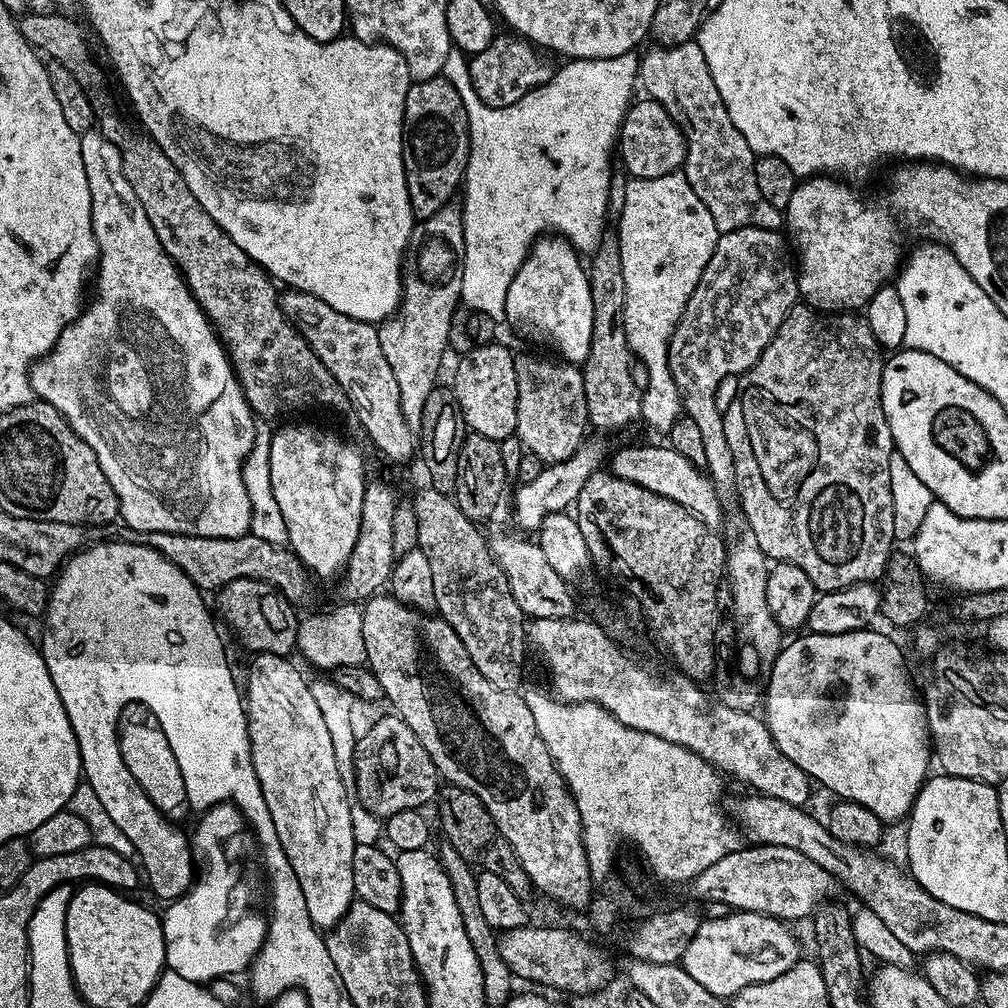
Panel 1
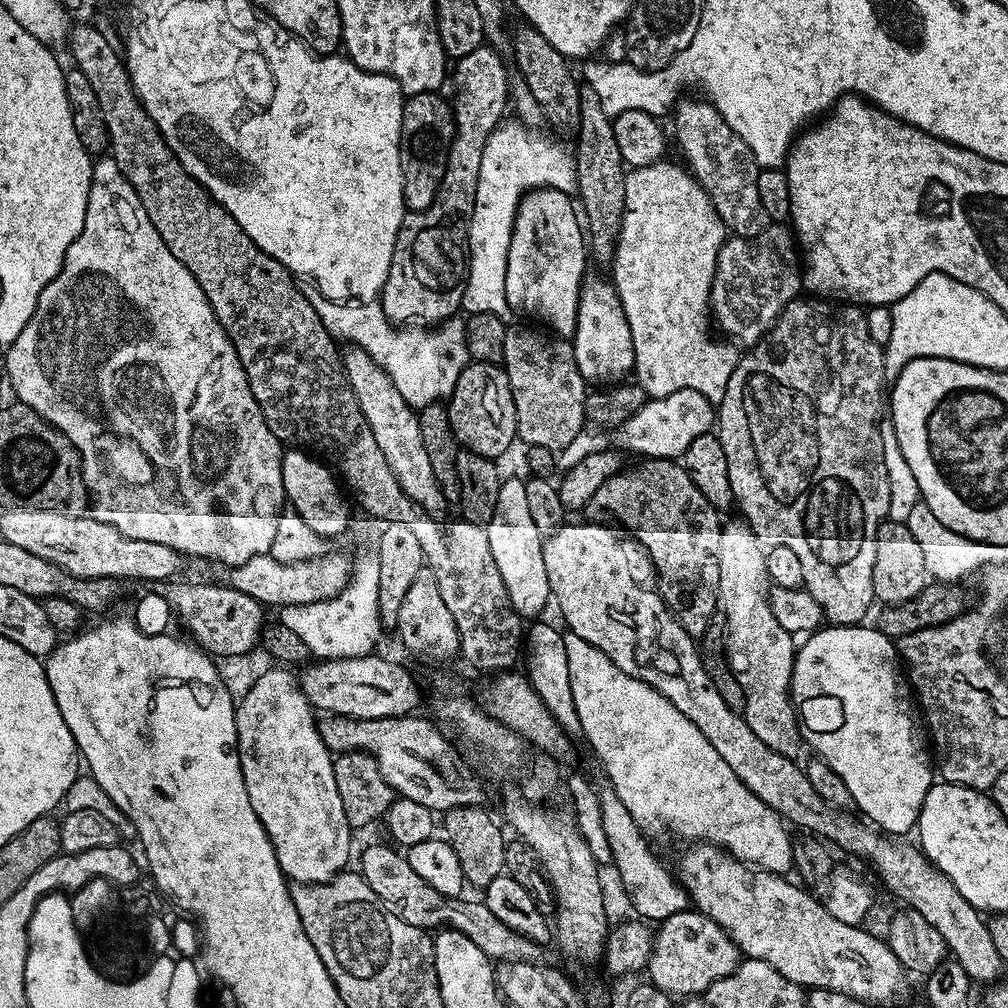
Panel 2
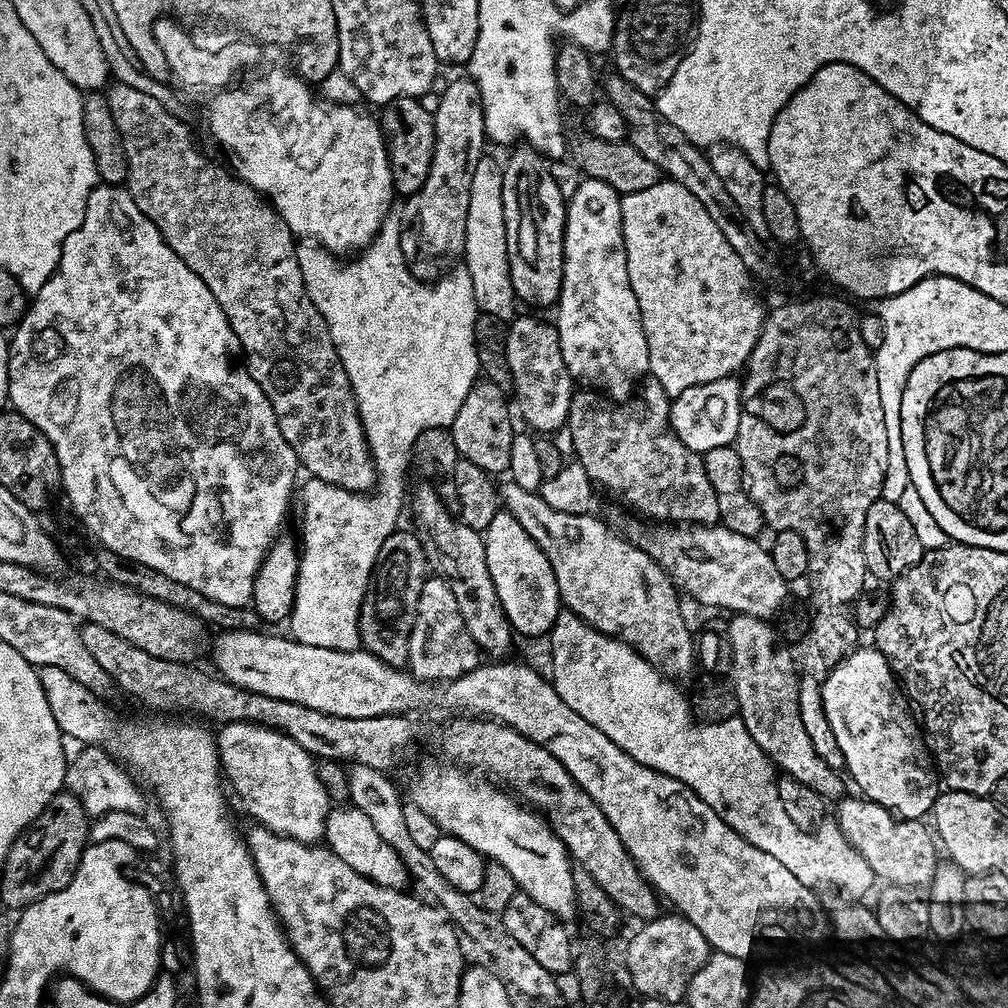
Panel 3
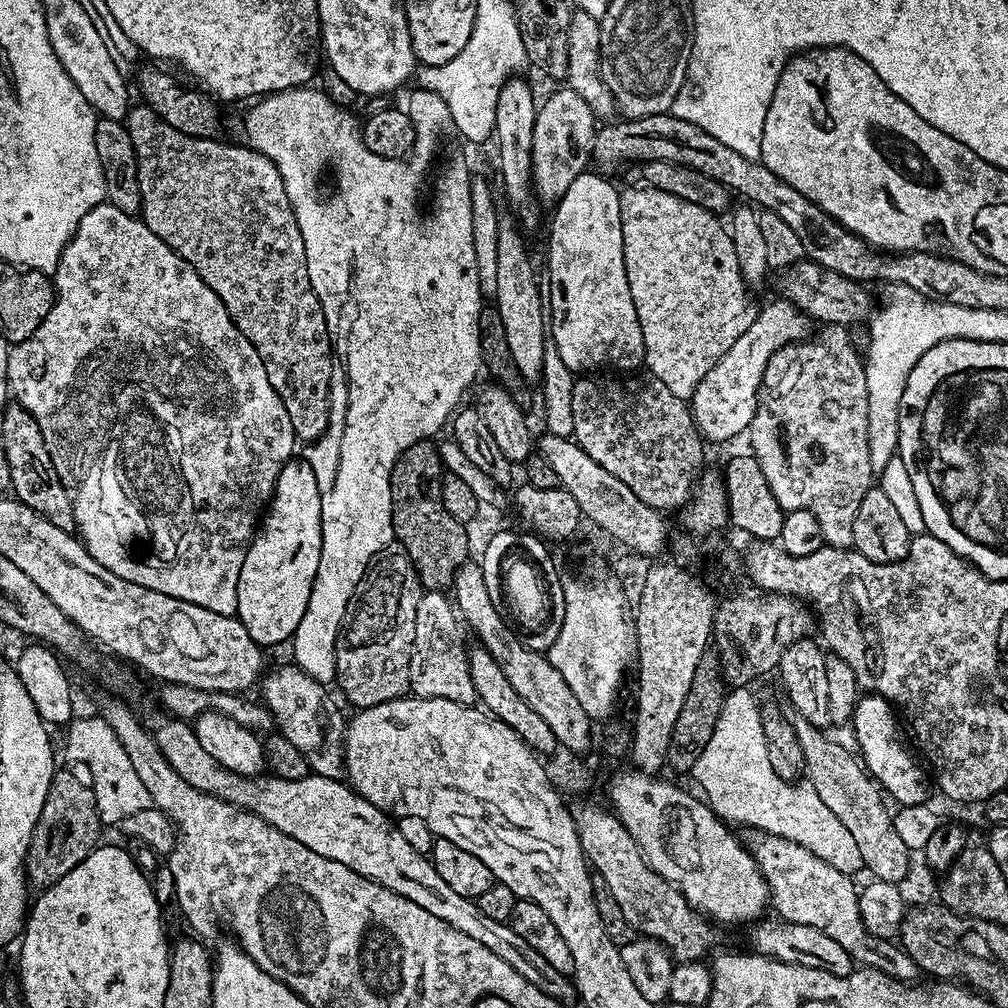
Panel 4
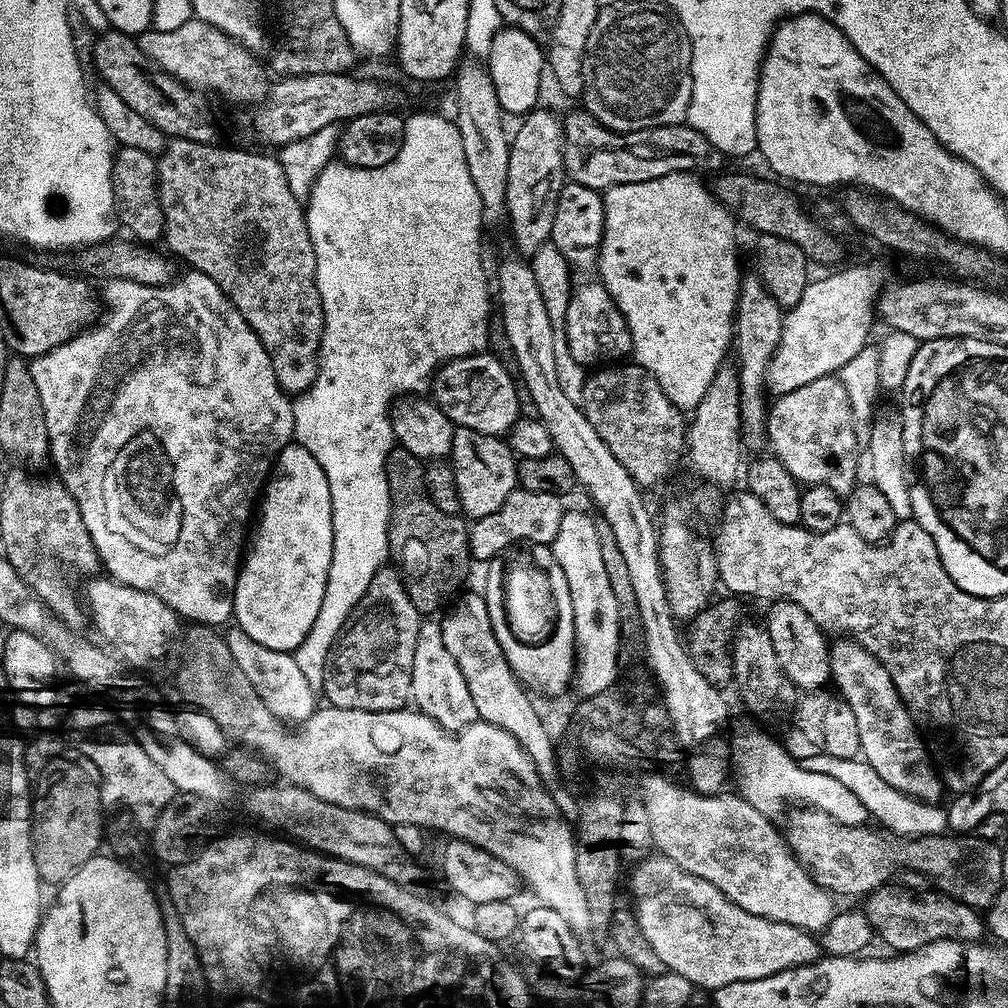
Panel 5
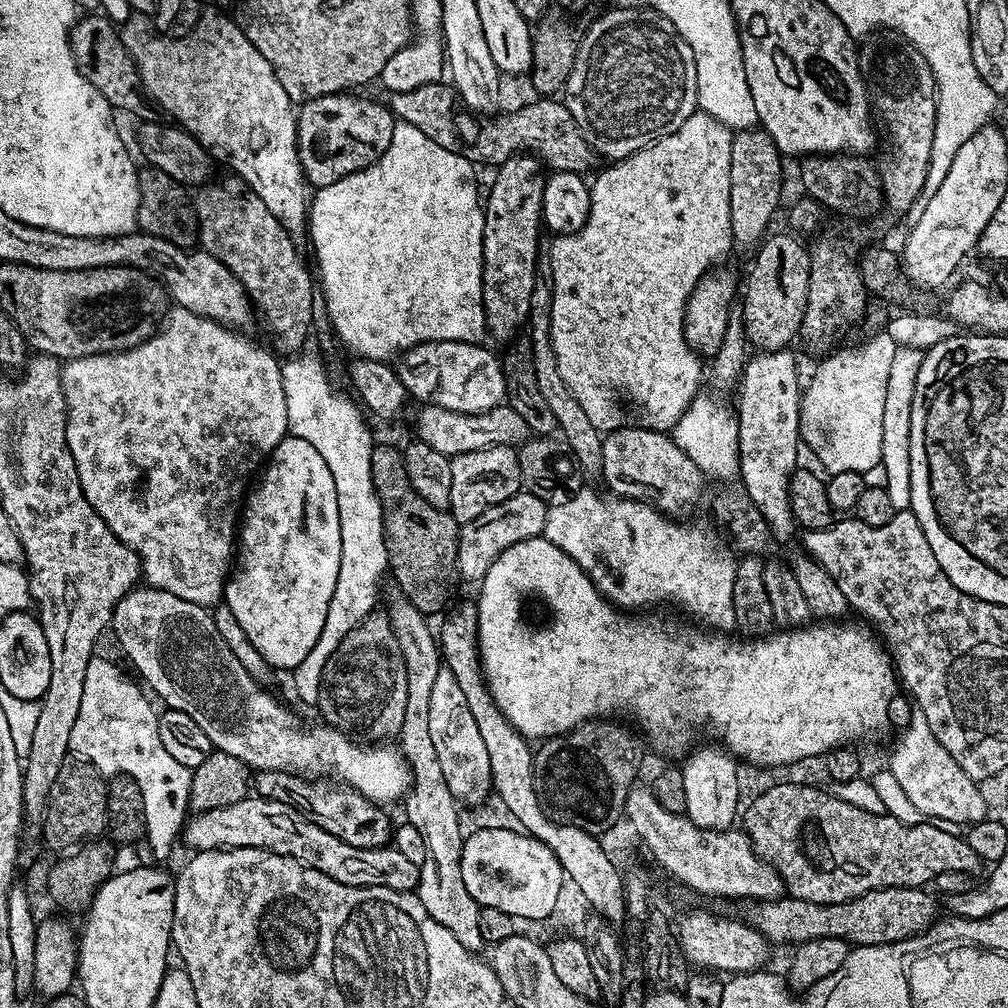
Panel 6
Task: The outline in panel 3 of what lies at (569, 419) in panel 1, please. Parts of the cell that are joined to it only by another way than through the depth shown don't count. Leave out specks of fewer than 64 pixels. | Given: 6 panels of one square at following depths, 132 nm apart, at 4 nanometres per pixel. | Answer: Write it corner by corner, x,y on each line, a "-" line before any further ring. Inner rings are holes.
517,315
506,328
506,362
512,375
511,395
514,408
536,434
554,434
568,423
574,391
572,375
562,362
562,342
555,323
536,316
-
516,395
516,400
515,396
-
517,408
517,409
516,409
-
536,431
536,432
535,432

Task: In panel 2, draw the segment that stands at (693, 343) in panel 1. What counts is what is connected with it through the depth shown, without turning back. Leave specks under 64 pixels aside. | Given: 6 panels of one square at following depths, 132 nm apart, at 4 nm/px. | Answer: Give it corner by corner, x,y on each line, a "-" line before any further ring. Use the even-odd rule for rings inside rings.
770,224
758,233
729,237
719,251
711,288
713,321
733,343
749,348
763,339
785,306
799,297
802,287
800,256
789,227
-
737,518
721,525
718,604
721,617
726,620
724,650
746,696
744,721
770,750
795,759
804,744
791,695
796,641
793,633
778,623
767,600
772,583
766,570
766,556
765,547
746,520

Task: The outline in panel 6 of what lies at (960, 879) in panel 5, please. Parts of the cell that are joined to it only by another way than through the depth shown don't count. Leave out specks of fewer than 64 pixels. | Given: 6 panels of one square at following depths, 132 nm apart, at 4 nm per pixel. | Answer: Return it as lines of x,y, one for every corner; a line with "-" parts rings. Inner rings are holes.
778,784
747,801
742,812
742,831
748,836
753,850
774,866
791,899
837,904
876,888
924,888
942,871
962,871
972,878
982,868
978,854
970,850
967,839
956,832
947,832
939,823
903,824
887,814
870,814
826,791
823,787

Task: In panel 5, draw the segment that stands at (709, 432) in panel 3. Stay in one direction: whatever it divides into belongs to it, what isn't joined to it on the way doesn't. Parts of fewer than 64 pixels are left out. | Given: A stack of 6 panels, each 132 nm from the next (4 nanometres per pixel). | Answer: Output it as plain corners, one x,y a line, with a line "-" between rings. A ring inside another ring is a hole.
856,264
853,268
843,268
829,271
832,273
821,280
809,279
806,290
802,290
802,298
798,298
794,307
783,313
780,341
772,361
768,363
766,386
771,393
789,392
798,386
806,386
806,382
839,373
846,362
850,362
850,358
854,358
854,354
869,343
868,331
872,328
872,320
874,324
874,305
886,284
884,272
876,264

